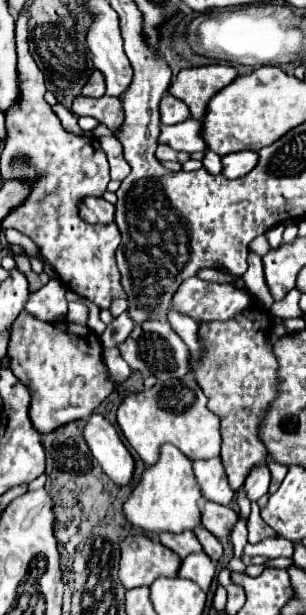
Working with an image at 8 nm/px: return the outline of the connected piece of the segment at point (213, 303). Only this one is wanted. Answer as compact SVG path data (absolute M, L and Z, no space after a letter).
M196 275L180 285L174 295L174 307L194 321L226 321L250 305L250 295L232 285L208 283Z

